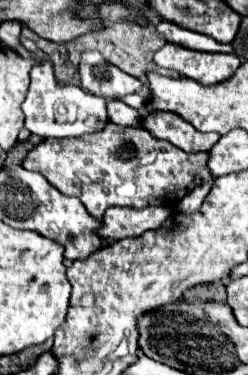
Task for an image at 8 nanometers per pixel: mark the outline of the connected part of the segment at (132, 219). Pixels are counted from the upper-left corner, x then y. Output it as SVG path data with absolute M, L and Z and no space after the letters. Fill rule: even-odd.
M147 206L147 208L107 208L103 216L103 226L97 230L97 236L103 240L123 240L141 236L147 230L155 230L169 216L165 206Z

